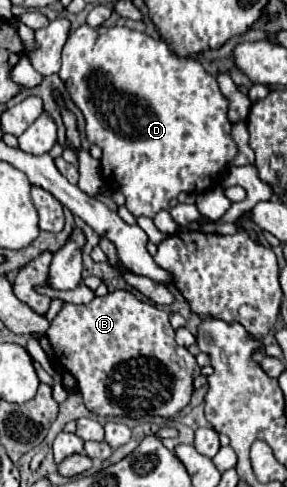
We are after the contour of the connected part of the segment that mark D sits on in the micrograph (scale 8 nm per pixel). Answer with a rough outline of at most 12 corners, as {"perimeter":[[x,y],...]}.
{"perimeter":[[126,26],[58,74],[134,216],[220,182],[230,102]]}

